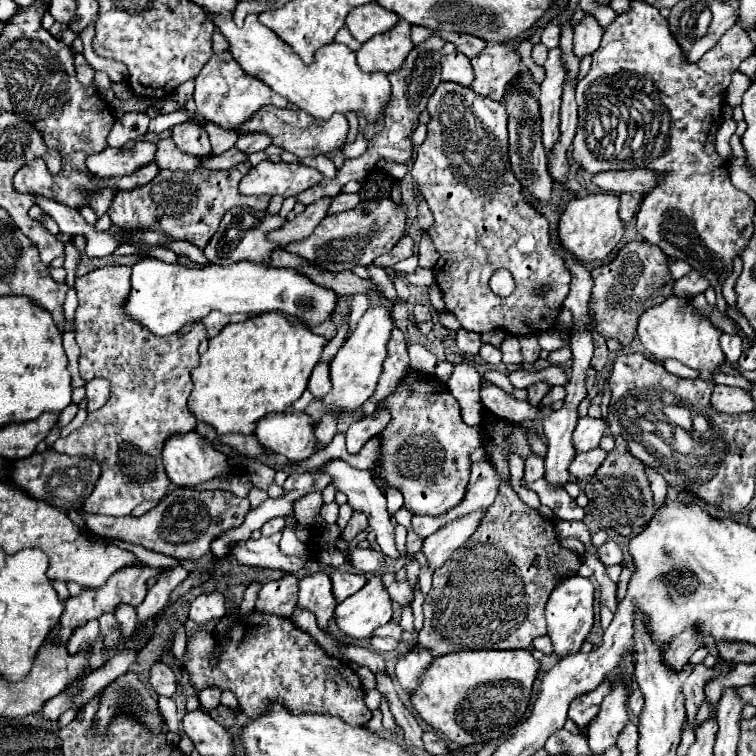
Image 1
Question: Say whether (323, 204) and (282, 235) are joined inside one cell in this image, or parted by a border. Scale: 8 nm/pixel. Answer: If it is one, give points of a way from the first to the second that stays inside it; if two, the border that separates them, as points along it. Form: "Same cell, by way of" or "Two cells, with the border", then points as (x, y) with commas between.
Same cell, by way of (306, 226)

